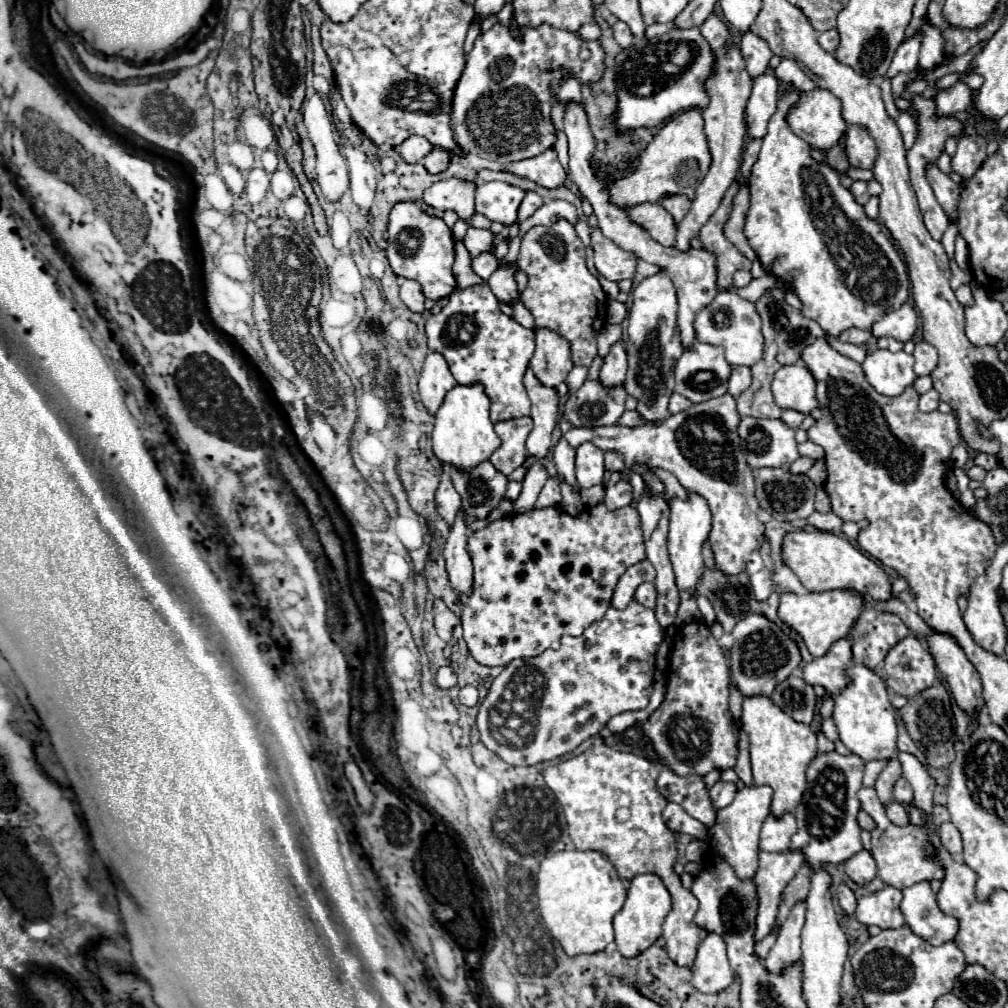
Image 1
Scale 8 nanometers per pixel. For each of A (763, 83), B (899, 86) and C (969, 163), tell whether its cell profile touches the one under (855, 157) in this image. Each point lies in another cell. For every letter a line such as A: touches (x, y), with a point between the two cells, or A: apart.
A: apart
B: apart
C: apart

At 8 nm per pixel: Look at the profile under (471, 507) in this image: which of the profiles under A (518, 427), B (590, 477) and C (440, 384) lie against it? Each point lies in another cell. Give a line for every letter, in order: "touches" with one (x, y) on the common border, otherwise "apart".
A: touches (497, 469)
B: apart
C: apart

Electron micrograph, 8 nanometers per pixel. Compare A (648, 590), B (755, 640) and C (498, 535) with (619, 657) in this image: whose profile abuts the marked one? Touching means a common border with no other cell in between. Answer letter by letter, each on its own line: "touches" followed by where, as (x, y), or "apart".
A: touches (643, 605)
B: apart
C: touches (559, 644)

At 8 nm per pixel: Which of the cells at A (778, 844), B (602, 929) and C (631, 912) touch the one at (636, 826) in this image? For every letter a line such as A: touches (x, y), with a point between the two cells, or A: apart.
A: apart
B: touches (607, 857)
C: touches (667, 891)

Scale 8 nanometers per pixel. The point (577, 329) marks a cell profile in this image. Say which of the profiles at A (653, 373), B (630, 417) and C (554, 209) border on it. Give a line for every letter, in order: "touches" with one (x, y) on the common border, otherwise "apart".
A: apart
B: apart
C: touches (551, 224)

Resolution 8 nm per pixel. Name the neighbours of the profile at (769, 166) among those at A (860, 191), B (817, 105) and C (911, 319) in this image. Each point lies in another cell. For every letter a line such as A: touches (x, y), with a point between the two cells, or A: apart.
A: touches (855, 198)
B: touches (791, 128)
C: touches (886, 313)

